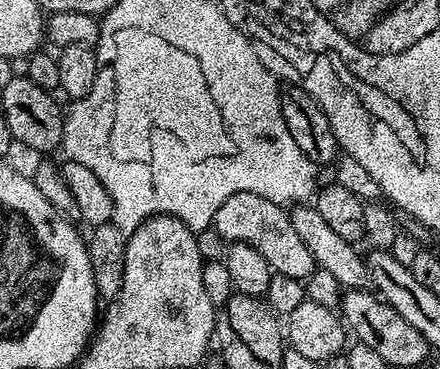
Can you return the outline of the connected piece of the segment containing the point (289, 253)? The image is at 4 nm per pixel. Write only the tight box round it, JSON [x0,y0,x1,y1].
[212,192,316,280]

